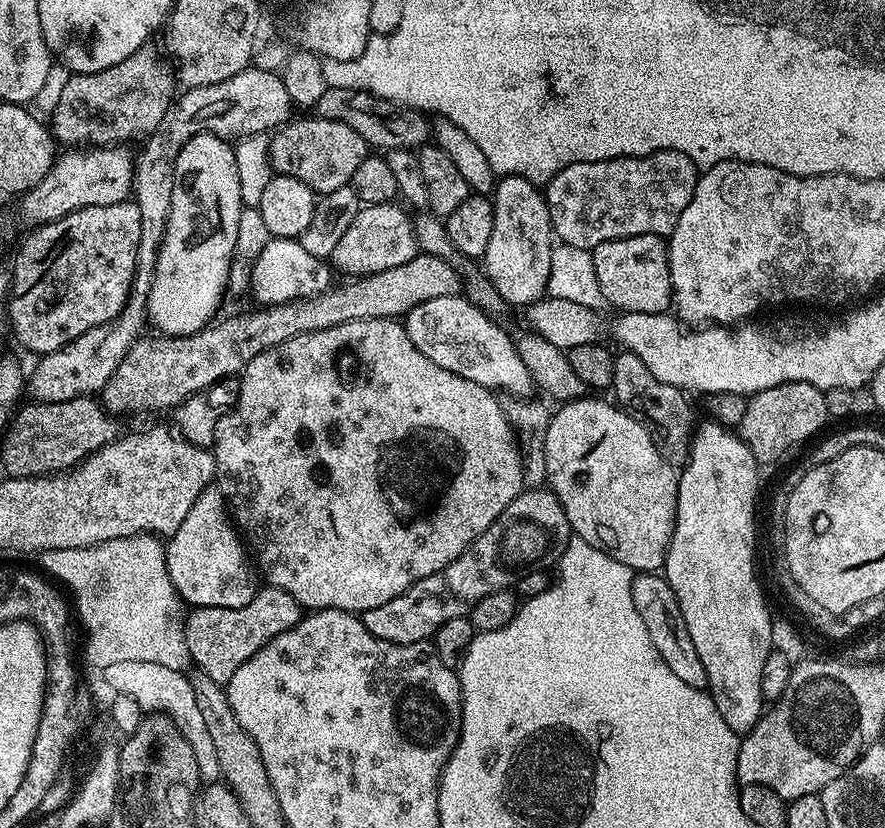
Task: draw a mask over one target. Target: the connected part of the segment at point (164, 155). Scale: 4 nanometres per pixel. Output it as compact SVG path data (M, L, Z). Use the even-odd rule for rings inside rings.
M255 66L234 74L234 78L226 78L226 82L214 82L214 86L200 86L181 91L173 99L162 122L158 122L156 129L143 143L144 150L134 160L134 199L138 210L142 210L142 238L138 242L138 267L136 276L132 280L132 292L124 304L124 309L112 319L110 324L103 324L94 330L86 330L86 334L82 334L77 340L70 341L65 348L41 355L37 359L40 361L37 362L36 369L33 372L31 369L30 372L30 392L36 395L33 397L39 403L66 402L79 396L92 396L99 393L108 385L108 379L112 377L114 370L118 370L118 366L124 361L133 344L145 335L144 324L149 323L148 295L156 278L156 261L160 258L161 251L165 247L165 239L170 232L168 215L172 212L172 196L174 200L174 193L178 188L176 159L182 146L186 146L190 138L200 136L204 132L211 136L221 136L223 140L229 142L241 142L253 136L268 134L289 123L293 115L292 111L294 111L294 105L286 92L283 79L275 71L266 71Z

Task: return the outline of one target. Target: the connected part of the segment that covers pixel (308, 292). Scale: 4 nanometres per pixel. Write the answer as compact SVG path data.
M272 238L266 248L251 261L250 267L252 269L250 292L251 295L256 295L256 300L260 303L257 305L260 306L285 304L288 300L319 296L321 292L328 291L330 287L328 279L333 272L321 257L309 254L299 239Z

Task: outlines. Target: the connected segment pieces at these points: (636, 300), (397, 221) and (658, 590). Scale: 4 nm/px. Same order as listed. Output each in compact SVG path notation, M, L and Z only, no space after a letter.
M638 234L618 238L602 242L597 248L591 249L591 254L598 286L611 307L620 308L621 313L637 312L655 316L667 313L673 307L670 262L665 237Z
M396 202L363 205L354 222L350 222L350 227L346 234L342 234L330 257L331 263L337 269L340 267L346 277L359 278L378 274L382 270L394 270L394 266L402 266L402 262L410 262L410 258L418 255L413 217L408 217L398 205Z
M655 572L633 575L632 593L634 594L634 610L638 610L642 622L646 622L650 642L654 642L654 650L658 650L662 662L666 662L666 666L670 666L672 673L682 678L682 682L686 682L686 686L707 689L708 675L698 658L698 650L694 650L690 630L686 630L686 618L682 618L678 598L667 580L663 575Z

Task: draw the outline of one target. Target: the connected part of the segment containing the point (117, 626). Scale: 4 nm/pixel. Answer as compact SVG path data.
M141 534L97 544L91 553L92 564L96 568L83 568L76 561L76 556L78 552L75 548L51 548L39 553L38 560L41 564L39 567L49 577L55 578L69 593L72 591L76 595L74 608L78 613L79 623L81 620L85 630L88 631L88 645L84 648L85 658L97 670L103 670L114 662L139 661L156 662L184 672L190 664L188 644L182 639L178 628L172 625L172 619L176 616L176 607L181 607L182 601L177 596L176 587L168 573L168 553L161 537L155 534Z

